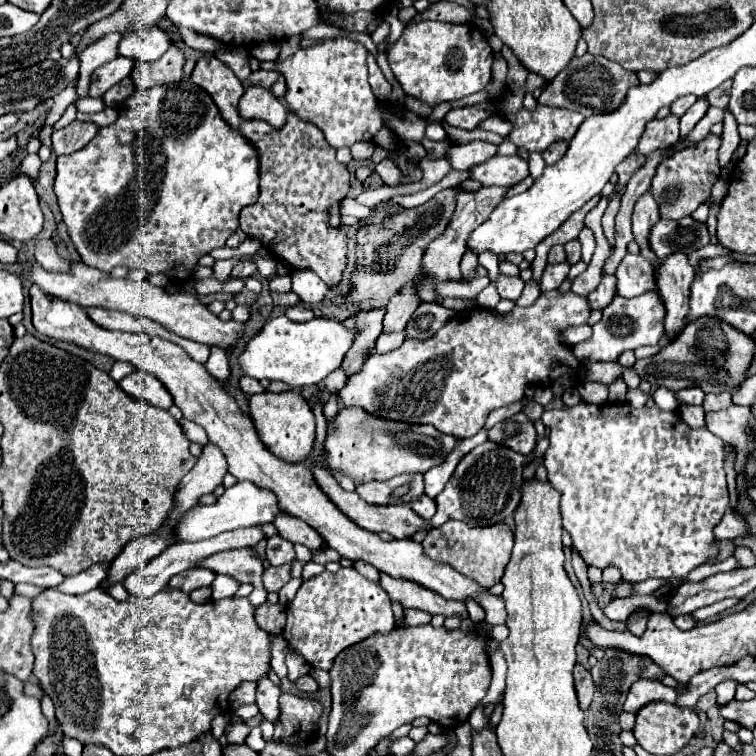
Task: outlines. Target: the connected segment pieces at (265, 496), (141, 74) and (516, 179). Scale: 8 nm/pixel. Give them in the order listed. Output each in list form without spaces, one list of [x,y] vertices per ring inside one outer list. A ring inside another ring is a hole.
[[[236,483],[234,487],[226,489],[222,497],[214,505],[198,505],[196,509],[190,511],[188,517],[184,517],[178,525],[178,539],[180,541],[198,541],[198,539],[210,539],[216,537],[224,531],[234,531],[240,527],[260,527],[266,523],[272,523],[284,509],[278,505],[276,495],[268,489],[260,489],[254,483]]]
[[[176,43],[170,45],[170,49],[152,63],[146,65],[136,65],[132,71],[136,89],[152,89],[156,85],[166,85],[166,83],[176,83],[182,79],[184,71],[184,53],[178,49]]]
[[[506,155],[506,157],[492,157],[484,163],[472,167],[474,179],[484,185],[500,185],[512,187],[528,177],[528,161],[520,155]]]

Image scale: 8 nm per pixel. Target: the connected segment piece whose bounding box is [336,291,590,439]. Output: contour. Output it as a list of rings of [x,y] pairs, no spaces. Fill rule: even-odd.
[[[550,291],[538,297],[530,307],[514,307],[512,313],[494,317],[488,309],[466,309],[456,313],[434,337],[430,339],[406,339],[398,349],[390,353],[372,353],[360,371],[348,377],[346,385],[336,393],[342,407],[362,407],[366,413],[404,421],[404,423],[428,423],[438,431],[466,439],[478,433],[490,411],[520,401],[526,385],[548,385],[560,375],[574,381],[580,377],[580,361],[572,355],[572,347],[560,341],[560,333],[572,325],[588,323],[588,299],[572,293],[560,295]]]

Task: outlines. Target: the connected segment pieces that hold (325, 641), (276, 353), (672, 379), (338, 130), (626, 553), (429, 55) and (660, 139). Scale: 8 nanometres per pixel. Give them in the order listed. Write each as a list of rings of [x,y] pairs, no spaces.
[[[342,567],[336,573],[324,571],[308,581],[304,581],[302,587],[298,589],[294,601],[286,607],[286,615],[288,615],[288,621],[282,631],[282,637],[288,641],[288,647],[292,651],[300,653],[312,667],[318,667],[324,671],[330,671],[336,655],[340,651],[344,651],[346,647],[360,643],[376,633],[388,635],[396,627],[394,615],[392,615],[392,601],[388,599],[386,591],[378,583],[372,583],[366,577],[362,577],[356,569],[346,569],[346,567]]]
[[[282,315],[266,323],[266,327],[248,341],[244,353],[240,355],[240,367],[248,377],[268,381],[276,379],[290,385],[292,389],[302,389],[306,385],[320,383],[326,375],[338,369],[356,335],[358,329],[348,329],[336,319],[316,317],[306,323],[296,323]]]
[[[698,317],[684,327],[684,331],[664,347],[658,355],[650,359],[636,361],[636,371],[644,381],[652,385],[666,387],[670,391],[680,391],[684,387],[702,387],[704,393],[734,393],[748,371],[748,363],[752,361],[754,343],[750,335],[734,329],[732,325],[716,319],[716,317]]]
[[[338,37],[326,39],[312,49],[298,51],[296,55],[274,65],[274,69],[286,79],[284,99],[288,109],[296,117],[322,129],[332,147],[338,149],[358,141],[372,141],[386,151],[394,151],[398,149],[398,139],[390,129],[384,127],[380,111],[386,107],[386,103],[380,103],[370,89],[366,55],[368,51],[364,45]]]
[[[580,401],[574,407],[563,407],[544,411],[542,422],[548,427],[548,439],[550,445],[544,453],[544,465],[548,469],[548,481],[552,487],[556,487],[562,493],[562,527],[570,533],[572,537],[572,551],[576,551],[588,567],[616,567],[622,573],[622,581],[628,581],[632,585],[646,581],[646,579],[680,579],[686,583],[686,577],[692,569],[700,567],[702,563],[708,563],[710,559],[718,557],[718,545],[714,537],[714,527],[720,523],[724,517],[726,509],[730,507],[730,497],[728,497],[728,487],[726,487],[726,473],[724,473],[724,441],[712,435],[706,427],[702,429],[692,429],[678,411],[662,411],[658,407],[632,407],[630,403],[602,403],[602,405],[592,405]]]
[[[442,21],[408,23],[400,39],[388,49],[388,63],[404,93],[434,107],[444,101],[478,93],[492,79],[492,49],[484,33],[472,25]]]
[[[676,115],[648,121],[636,151],[640,155],[648,155],[650,151],[656,151],[660,147],[670,147],[672,143],[676,143],[680,139],[678,123],[680,123],[680,117],[676,117]]]

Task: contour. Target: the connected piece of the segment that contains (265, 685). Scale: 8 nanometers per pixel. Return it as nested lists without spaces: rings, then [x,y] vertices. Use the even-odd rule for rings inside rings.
[[[260,679],[258,693],[256,693],[256,705],[260,713],[264,715],[264,719],[268,719],[270,723],[276,723],[280,717],[278,697],[280,697],[280,687],[276,687],[270,679]]]

